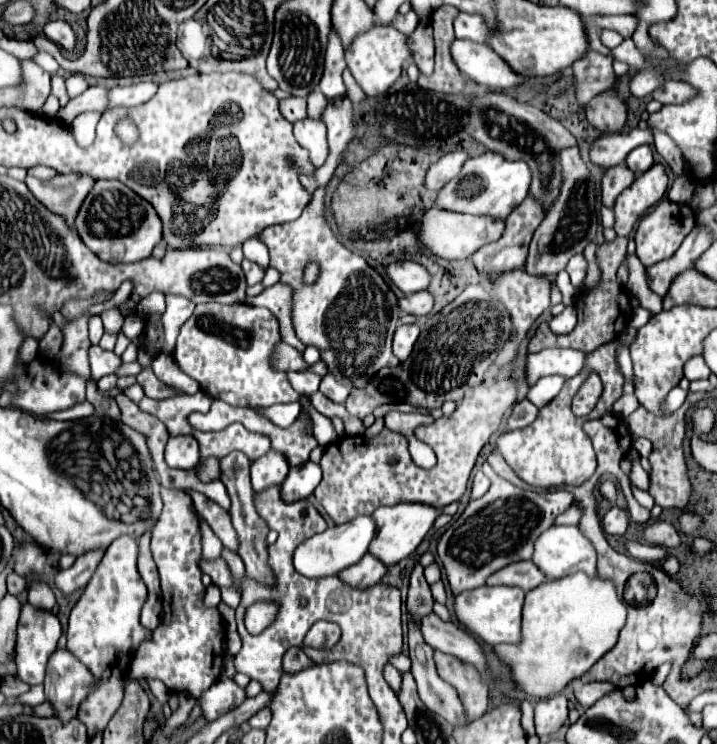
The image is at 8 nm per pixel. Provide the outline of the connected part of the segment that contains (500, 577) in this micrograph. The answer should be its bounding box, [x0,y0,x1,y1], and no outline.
[486,561,544,591]

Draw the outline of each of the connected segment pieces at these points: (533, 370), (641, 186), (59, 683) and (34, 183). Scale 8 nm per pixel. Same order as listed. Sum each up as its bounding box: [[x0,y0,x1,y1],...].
[[526,349,586,387],[614,163,668,237],[46,647,94,723],[26,175,92,227]]

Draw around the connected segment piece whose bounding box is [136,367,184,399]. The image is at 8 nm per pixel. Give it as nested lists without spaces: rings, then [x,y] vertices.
[[[148,367],[148,369],[142,369],[142,373],[140,373],[136,379],[138,379],[138,383],[144,387],[144,393],[146,393],[148,397],[152,397],[152,399],[168,399],[168,397],[184,395],[182,391],[178,391],[178,389],[162,383],[162,381],[152,373],[150,367]]]

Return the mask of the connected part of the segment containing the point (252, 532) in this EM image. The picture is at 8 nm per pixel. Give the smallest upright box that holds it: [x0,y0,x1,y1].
[220,451,276,587]

